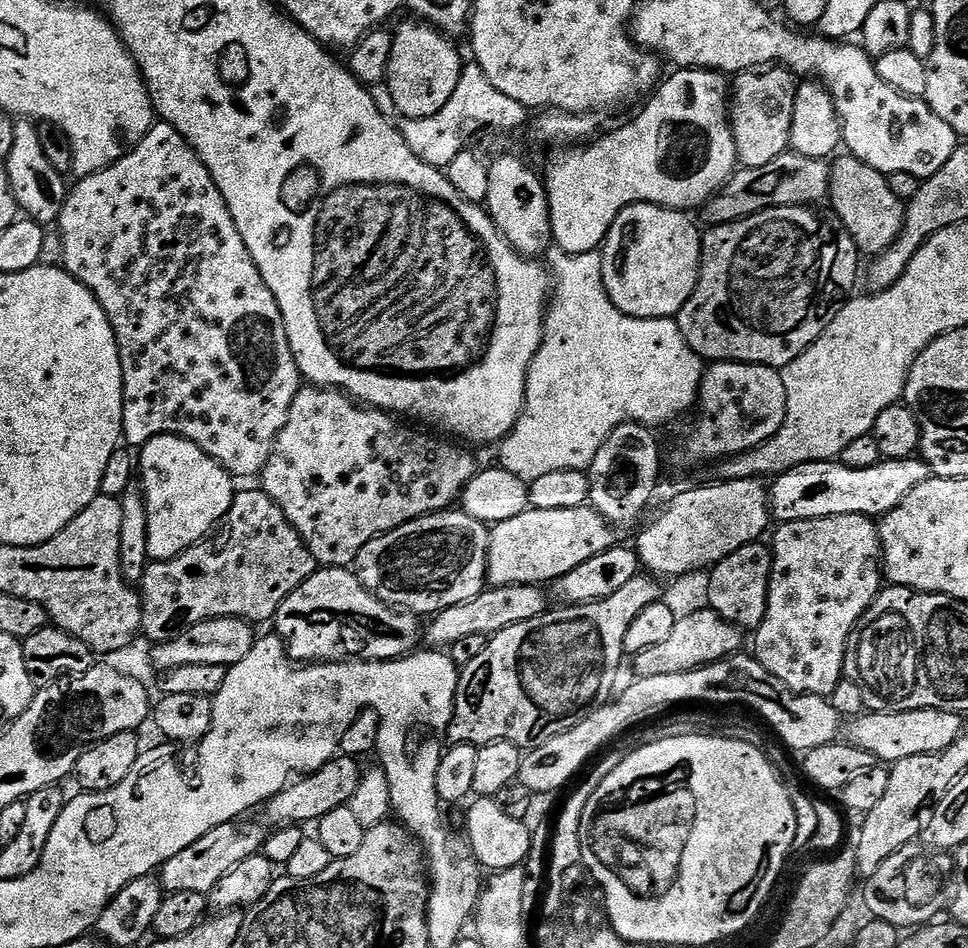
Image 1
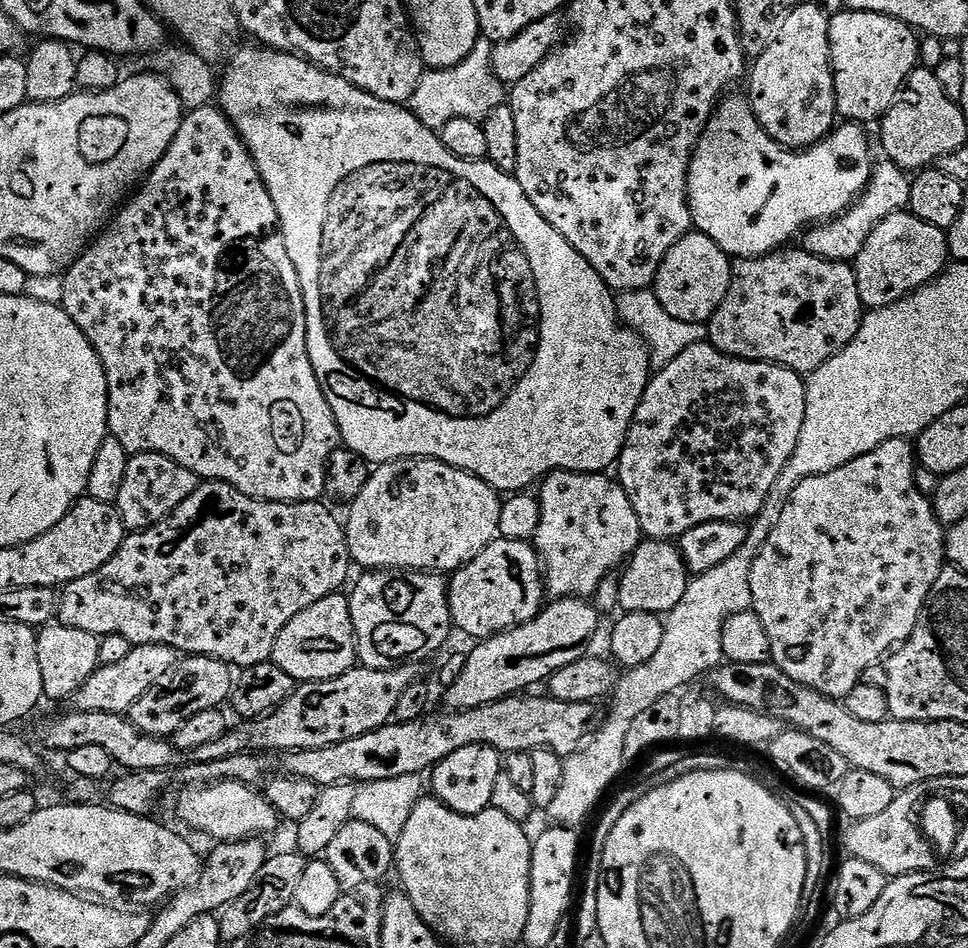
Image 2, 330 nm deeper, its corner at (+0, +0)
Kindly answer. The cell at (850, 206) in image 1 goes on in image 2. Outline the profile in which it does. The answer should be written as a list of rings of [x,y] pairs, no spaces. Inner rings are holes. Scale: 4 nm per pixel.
[[[911,211],[895,212],[877,226],[866,242],[862,254],[854,262],[858,294],[865,309],[885,308],[897,304],[903,296],[909,296],[923,284],[936,279],[949,267],[950,245],[943,228],[935,228],[930,222],[920,220]]]

